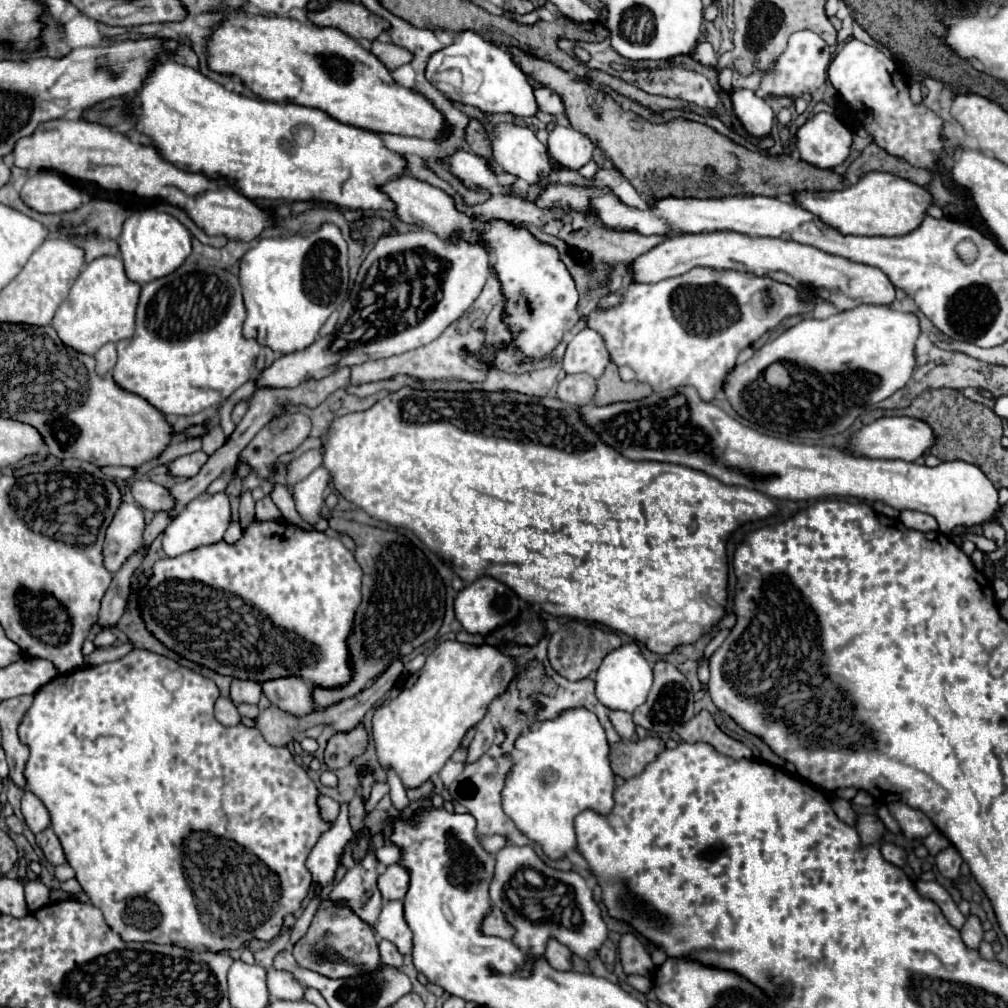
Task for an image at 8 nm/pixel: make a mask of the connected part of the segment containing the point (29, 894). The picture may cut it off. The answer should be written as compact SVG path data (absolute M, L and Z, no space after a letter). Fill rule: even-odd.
M27 882L25 884L25 900L31 912L37 912L37 908L43 908L49 904L49 888L41 882Z

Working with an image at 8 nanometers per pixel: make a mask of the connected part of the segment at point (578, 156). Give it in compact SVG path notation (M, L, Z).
M557 126L549 132L549 154L565 168L583 168L593 158L593 150L593 142L573 128Z

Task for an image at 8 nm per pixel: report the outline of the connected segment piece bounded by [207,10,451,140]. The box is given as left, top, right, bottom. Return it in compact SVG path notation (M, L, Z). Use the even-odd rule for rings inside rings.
M229 10L225 12L225 18L215 28L209 44L209 68L221 74L233 74L243 80L243 84L253 90L253 94L261 96L263 100L273 102L289 102L289 104L301 104L309 108L319 108L327 112L331 118L351 124L357 128L365 128L377 134L401 134L411 138L425 138L425 140L439 140L441 136L449 136L449 124L445 124L445 118L425 96L421 96L413 88L399 86L391 70L385 68L385 64L365 50L359 42L355 42L351 36L343 34L337 28L317 28L317 26L305 26L299 20L293 18L265 18L265 16L249 16L243 10Z

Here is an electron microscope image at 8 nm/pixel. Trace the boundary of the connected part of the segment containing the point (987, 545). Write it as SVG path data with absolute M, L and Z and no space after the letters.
M963 534L961 538L963 538L963 540L971 540L971 542L975 542L975 546L977 546L981 552L985 552L985 554L989 554L989 552L995 552L995 550L997 550L997 544L995 544L995 542L991 542L991 540L987 540L985 536Z

